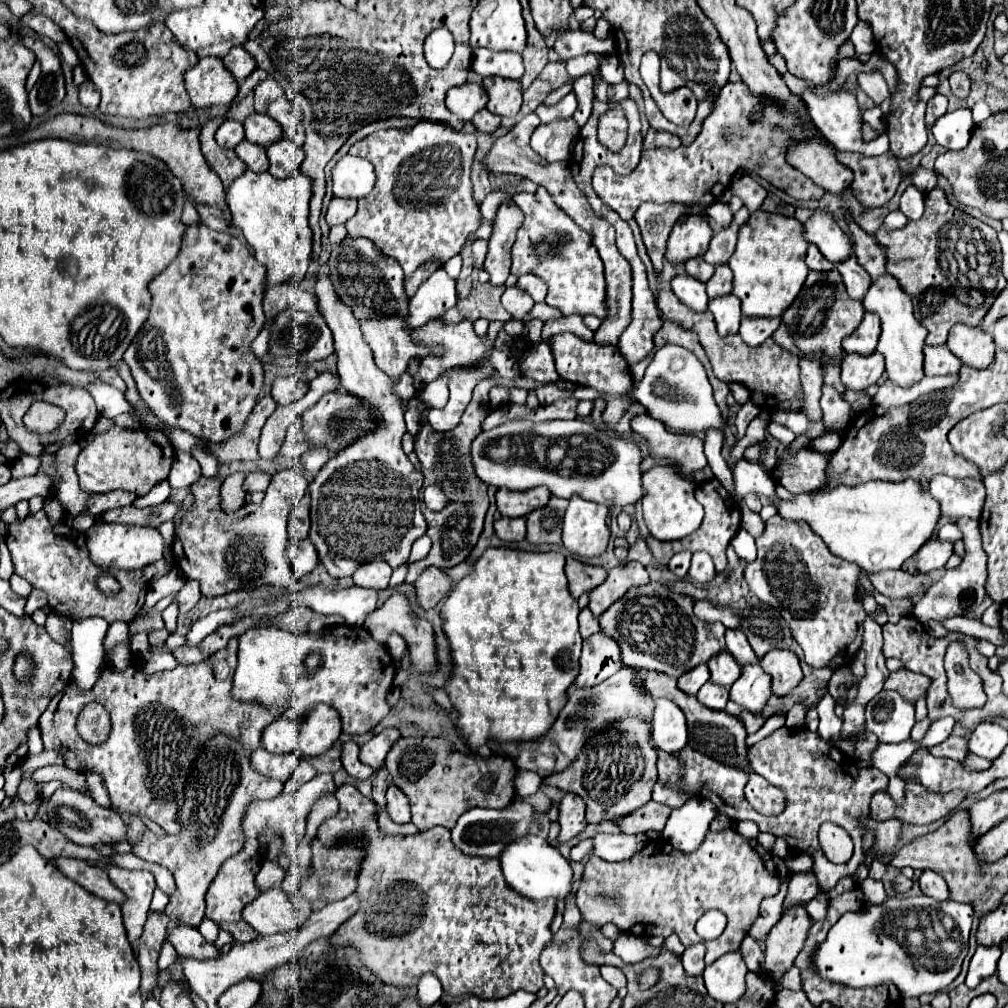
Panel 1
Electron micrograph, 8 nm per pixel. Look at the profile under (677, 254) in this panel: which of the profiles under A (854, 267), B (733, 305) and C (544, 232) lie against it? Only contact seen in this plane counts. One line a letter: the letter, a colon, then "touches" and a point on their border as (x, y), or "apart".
A: apart
B: apart
C: apart

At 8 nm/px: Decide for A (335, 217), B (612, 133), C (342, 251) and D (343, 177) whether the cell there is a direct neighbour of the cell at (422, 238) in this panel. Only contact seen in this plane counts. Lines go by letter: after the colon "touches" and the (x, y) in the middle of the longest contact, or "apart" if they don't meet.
A: touches (354, 212)
B: apart
C: touches (380, 251)
D: touches (373, 168)

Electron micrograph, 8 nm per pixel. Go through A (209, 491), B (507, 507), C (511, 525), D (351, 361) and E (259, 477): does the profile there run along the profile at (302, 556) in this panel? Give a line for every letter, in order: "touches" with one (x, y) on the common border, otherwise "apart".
A: touches (292, 571)
B: apart
C: apart
D: touches (315, 547)
E: apart

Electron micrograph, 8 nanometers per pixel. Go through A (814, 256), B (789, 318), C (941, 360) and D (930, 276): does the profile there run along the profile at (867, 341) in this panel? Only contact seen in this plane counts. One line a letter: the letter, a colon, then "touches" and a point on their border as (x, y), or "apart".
A: apart
B: touches (851, 333)
C: apart
D: apart

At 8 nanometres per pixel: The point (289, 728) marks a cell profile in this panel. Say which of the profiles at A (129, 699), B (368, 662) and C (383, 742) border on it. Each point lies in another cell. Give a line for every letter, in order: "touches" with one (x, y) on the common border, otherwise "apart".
A: touches (264, 729)
B: touches (289, 719)
C: apart

